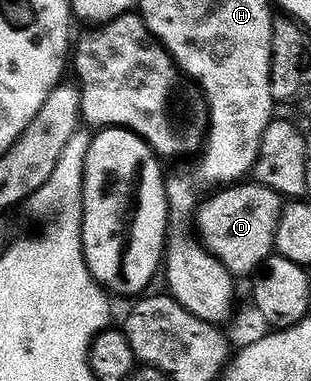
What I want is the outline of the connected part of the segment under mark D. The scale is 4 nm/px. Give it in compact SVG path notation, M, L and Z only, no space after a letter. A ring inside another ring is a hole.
M254 182L228 184L208 196L211 197L204 204L202 201L193 213L199 243L231 271L232 277L250 277L259 271L263 259L275 252L275 231L284 201L269 186Z

